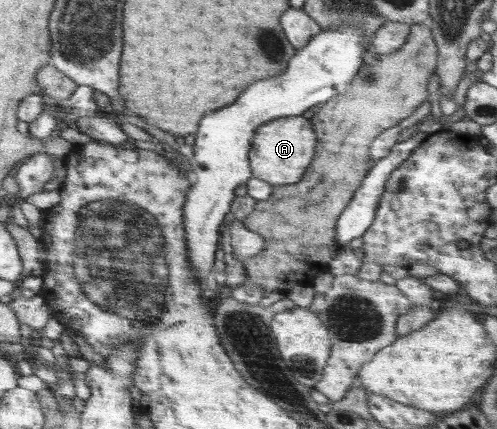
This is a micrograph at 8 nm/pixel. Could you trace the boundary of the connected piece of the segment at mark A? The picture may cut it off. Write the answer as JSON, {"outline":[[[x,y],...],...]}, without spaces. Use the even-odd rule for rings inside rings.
{"outline":[[[299,115],[272,119],[271,122],[260,125],[255,130],[248,155],[252,177],[262,179],[273,186],[291,185],[301,181],[305,169],[313,161],[317,143],[309,121],[310,119]]]}

